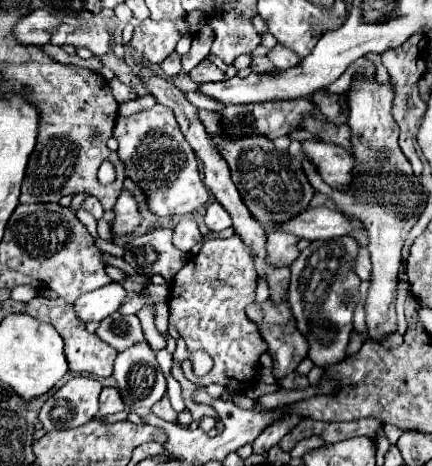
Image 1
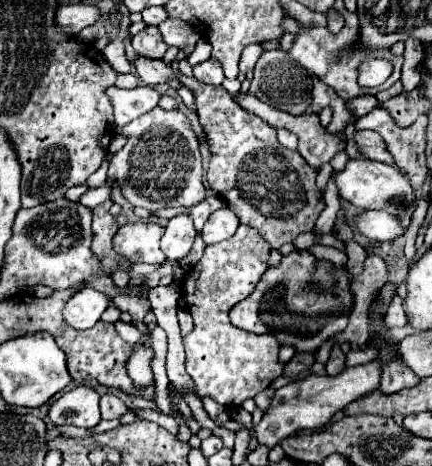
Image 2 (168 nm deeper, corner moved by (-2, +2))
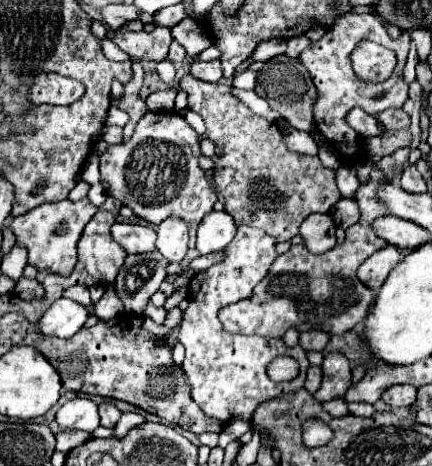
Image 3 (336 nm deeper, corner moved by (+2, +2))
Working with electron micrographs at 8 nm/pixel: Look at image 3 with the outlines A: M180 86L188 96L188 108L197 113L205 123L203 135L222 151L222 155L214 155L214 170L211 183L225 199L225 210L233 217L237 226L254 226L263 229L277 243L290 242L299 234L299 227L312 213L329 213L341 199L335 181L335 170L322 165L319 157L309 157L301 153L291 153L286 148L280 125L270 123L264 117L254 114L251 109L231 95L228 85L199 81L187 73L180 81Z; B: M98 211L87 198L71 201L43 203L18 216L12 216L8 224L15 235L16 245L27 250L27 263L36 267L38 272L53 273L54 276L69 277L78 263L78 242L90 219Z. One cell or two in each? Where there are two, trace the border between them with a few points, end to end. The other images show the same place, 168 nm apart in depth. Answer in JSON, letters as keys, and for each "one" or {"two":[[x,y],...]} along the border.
{"A":"one","B":"one"}

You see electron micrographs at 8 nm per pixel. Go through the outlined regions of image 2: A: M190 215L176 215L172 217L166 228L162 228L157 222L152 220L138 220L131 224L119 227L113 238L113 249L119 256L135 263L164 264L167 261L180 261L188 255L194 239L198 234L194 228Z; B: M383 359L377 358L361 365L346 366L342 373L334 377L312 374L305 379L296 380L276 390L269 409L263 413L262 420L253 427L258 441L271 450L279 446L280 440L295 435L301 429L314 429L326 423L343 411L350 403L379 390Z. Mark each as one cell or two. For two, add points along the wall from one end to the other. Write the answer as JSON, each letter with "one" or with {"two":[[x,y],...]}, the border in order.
{"A":{"two":[[164,228],[160,237],[160,247],[167,260]]},"B":"one"}

